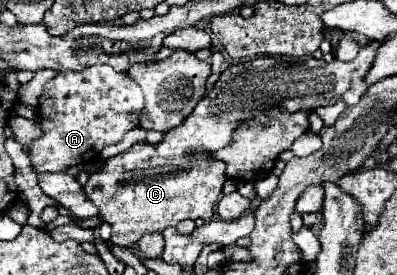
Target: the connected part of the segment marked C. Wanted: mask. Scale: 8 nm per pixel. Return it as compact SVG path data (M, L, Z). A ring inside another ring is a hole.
M372 41L362 47L358 57L350 63L342 63L338 59L326 63L314 57L306 61L256 57L228 67L212 87L210 95L196 105L180 127L168 131L162 143L136 143L128 151L106 159L104 167L90 175L84 191L100 209L104 221L112 225L110 241L118 247L130 247L142 235L162 233L166 227L176 227L182 219L210 221L214 205L222 197L226 165L212 161L208 153L224 147L232 139L232 131L242 121L254 117L260 109L270 109L274 105L282 105L288 111L310 109L310 99L314 99L314 75L320 75L316 77L316 91L336 91L338 99L342 99L346 107L356 105L362 99L364 89L368 89L364 75L368 75L368 67L372 67L378 45L380 43ZM190 149L194 151L192 157L186 155Z

